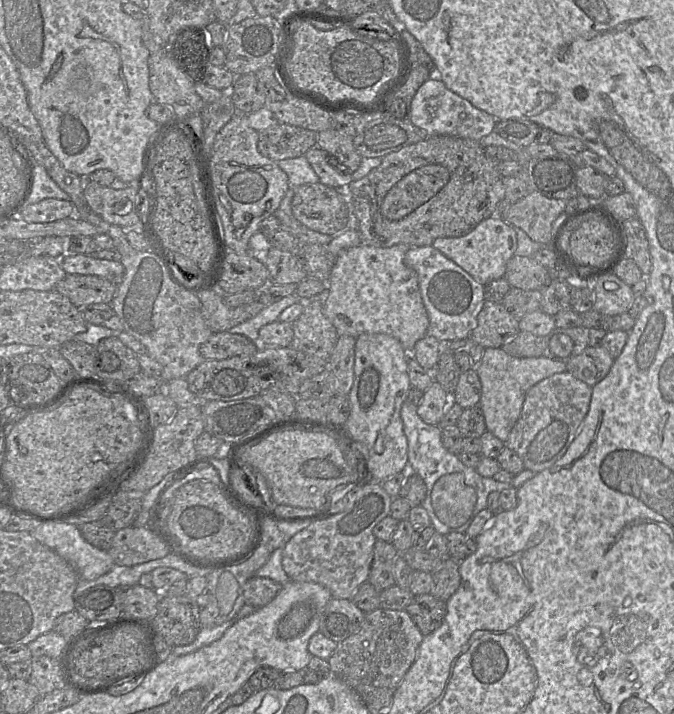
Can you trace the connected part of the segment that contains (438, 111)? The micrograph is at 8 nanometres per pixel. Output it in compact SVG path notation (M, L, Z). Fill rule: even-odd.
M428 78L416 91L410 104L409 121L428 136L450 136L481 141L494 131L495 118L449 90L440 78Z

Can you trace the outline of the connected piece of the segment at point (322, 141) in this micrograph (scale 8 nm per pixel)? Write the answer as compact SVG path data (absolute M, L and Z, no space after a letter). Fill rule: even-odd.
M330 128L317 133L316 146L326 151L327 163L341 174L355 172L362 160L353 145L353 137Z

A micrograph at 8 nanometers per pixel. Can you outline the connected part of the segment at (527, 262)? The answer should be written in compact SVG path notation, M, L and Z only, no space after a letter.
M514 255L507 264L504 278L511 287L541 290L550 282L549 271L533 257Z

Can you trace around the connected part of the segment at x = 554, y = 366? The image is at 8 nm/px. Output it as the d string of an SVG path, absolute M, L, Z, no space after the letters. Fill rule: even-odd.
M486 348L475 370L481 381L478 406L483 412L487 431L505 443L520 417L527 391L543 379L567 371L567 366L564 362L544 356L519 358L509 355L502 348Z

